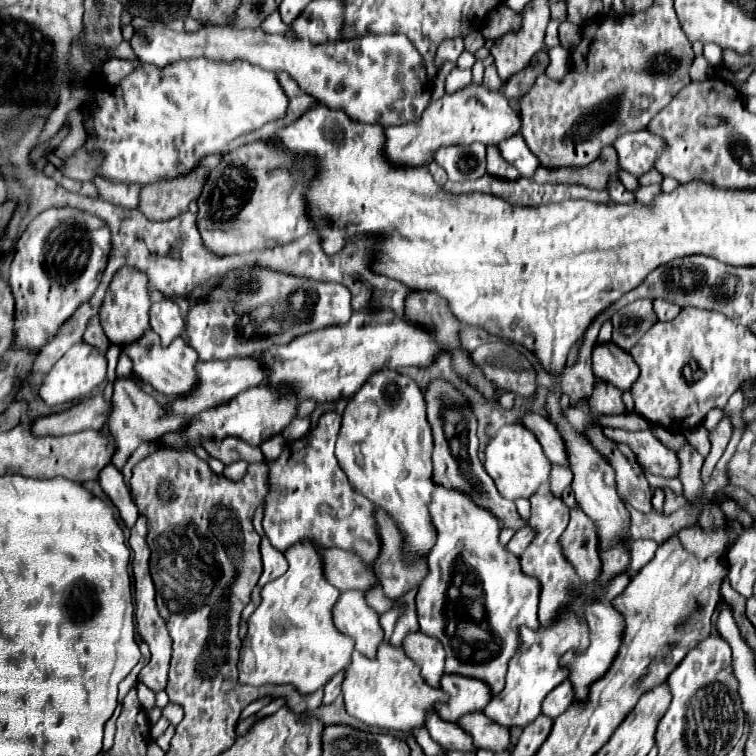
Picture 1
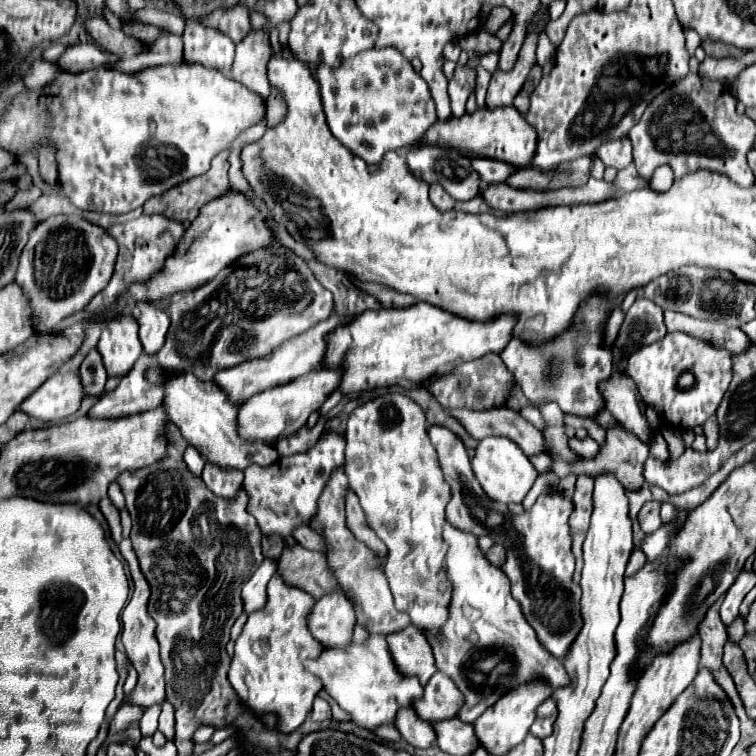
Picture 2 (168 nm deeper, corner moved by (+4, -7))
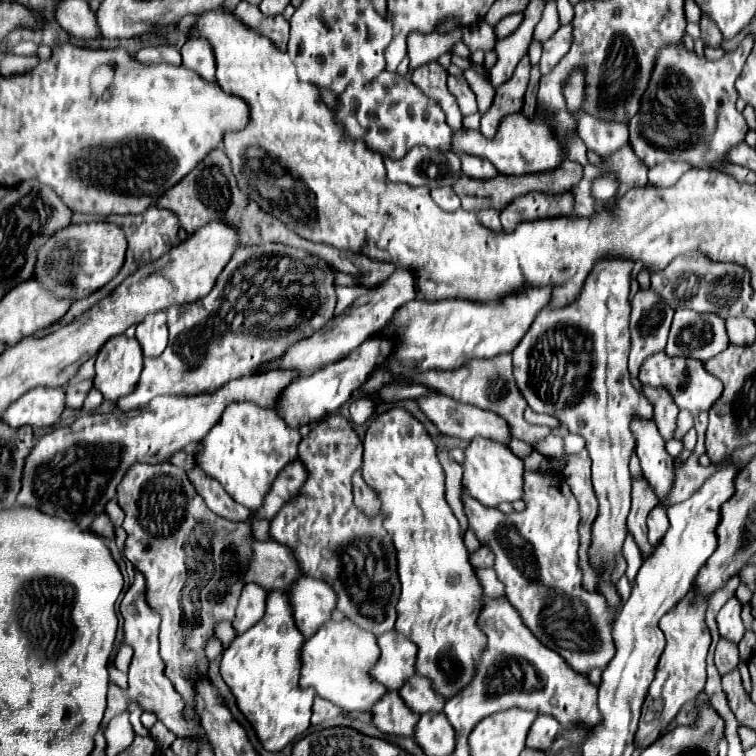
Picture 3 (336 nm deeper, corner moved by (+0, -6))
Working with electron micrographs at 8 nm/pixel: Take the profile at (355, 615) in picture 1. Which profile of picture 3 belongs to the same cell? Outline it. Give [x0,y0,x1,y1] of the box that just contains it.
[287,576,337,638]

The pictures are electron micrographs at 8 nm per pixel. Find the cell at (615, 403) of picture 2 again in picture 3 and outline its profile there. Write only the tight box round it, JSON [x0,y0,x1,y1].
[633,422,673,498]

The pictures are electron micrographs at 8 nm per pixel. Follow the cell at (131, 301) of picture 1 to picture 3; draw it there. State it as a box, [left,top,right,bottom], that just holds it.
[95,334,143,402]

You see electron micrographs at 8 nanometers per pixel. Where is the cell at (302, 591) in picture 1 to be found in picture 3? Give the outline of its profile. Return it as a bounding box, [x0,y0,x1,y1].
[221,590,317,752]

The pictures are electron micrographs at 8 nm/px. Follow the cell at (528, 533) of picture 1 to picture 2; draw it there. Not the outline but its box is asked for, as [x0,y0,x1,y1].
[485,545,505,567]

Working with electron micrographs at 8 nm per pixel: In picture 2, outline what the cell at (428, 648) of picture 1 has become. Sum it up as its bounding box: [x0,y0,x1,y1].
[387,625,437,685]

